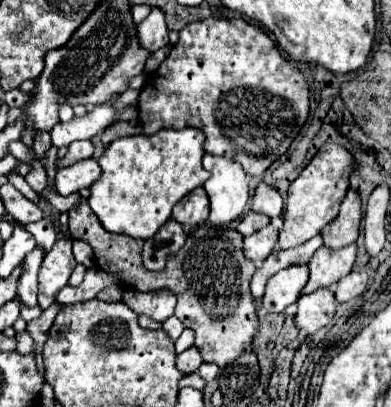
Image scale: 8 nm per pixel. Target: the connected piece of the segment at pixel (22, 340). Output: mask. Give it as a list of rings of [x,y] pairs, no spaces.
[[[20,332],[20,334],[16,334],[16,340],[18,340],[18,346],[16,346],[16,350],[18,350],[18,352],[22,352],[22,354],[32,352],[34,340],[30,338],[30,334],[28,334],[28,332]]]

